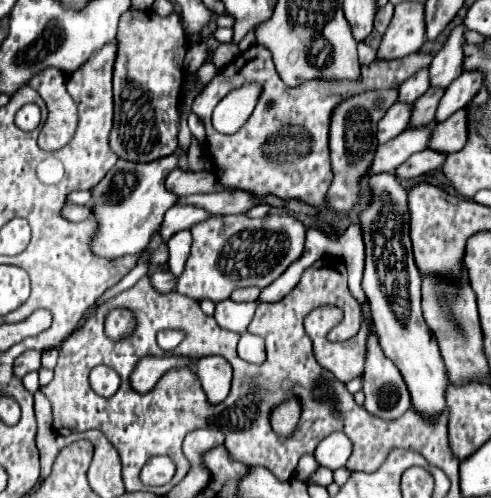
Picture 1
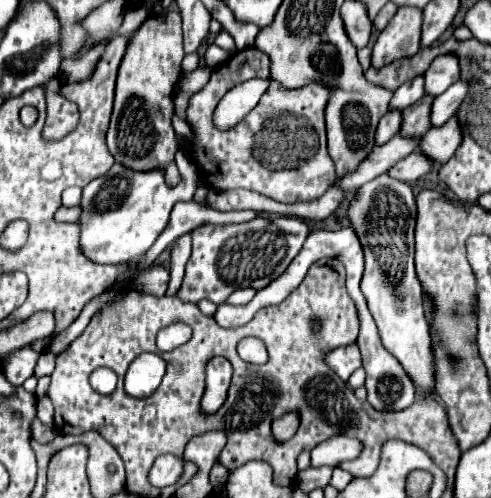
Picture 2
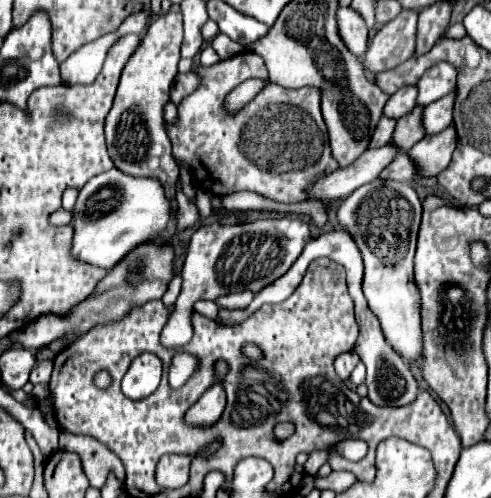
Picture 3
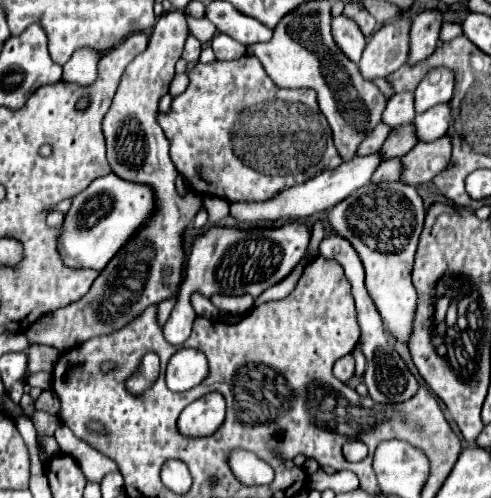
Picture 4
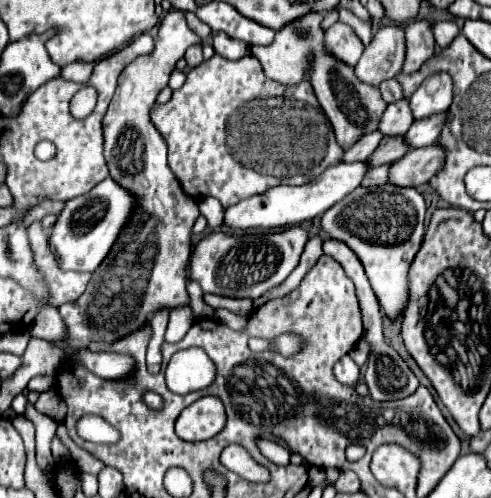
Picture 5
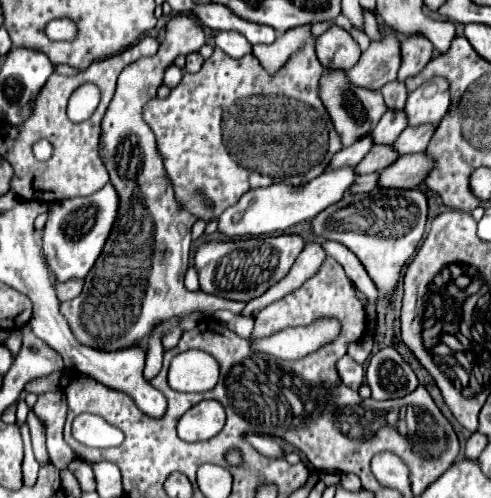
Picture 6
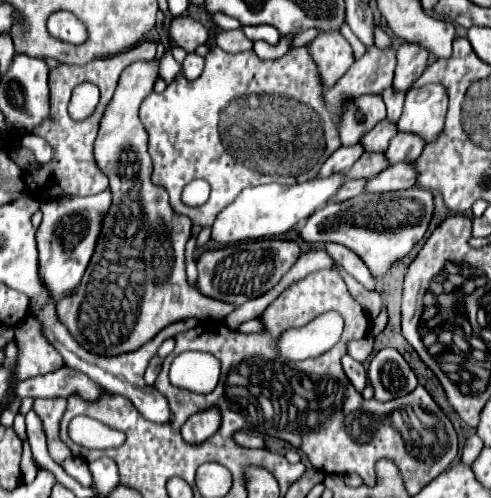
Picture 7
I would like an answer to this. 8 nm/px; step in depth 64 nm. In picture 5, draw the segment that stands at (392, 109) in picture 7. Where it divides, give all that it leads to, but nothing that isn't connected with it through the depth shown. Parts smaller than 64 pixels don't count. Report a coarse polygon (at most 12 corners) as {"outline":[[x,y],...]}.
{"outline":[[396,80],[380,84],[380,92],[388,104],[402,98]]}

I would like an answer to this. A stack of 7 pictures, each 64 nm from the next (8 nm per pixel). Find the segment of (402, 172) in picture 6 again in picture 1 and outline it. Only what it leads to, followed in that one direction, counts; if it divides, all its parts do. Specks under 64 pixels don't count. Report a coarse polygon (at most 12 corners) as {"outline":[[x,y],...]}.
{"outline":[[468,108],[434,128],[428,146],[452,154],[468,140]]}

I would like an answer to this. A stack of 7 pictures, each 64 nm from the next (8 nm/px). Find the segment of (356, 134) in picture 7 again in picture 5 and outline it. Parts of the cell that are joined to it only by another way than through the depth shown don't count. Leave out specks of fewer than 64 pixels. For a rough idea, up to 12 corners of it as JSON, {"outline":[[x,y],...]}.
{"outline":[[324,12],[252,46],[280,84],[310,80],[348,150],[378,128],[386,102],[376,86],[324,44]]}

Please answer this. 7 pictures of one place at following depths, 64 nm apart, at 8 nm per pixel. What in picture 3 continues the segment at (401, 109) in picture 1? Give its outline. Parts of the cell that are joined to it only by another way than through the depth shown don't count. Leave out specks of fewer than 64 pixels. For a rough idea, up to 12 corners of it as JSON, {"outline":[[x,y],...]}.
{"outline":[[382,116],[368,148],[380,148],[392,138],[396,120]]}

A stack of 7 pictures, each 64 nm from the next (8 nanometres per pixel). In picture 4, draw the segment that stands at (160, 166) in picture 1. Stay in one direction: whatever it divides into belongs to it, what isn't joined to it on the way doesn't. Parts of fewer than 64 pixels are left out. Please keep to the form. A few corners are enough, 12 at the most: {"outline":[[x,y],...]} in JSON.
{"outline":[[96,178],[62,224],[64,264],[102,270],[148,220],[152,188]]}

